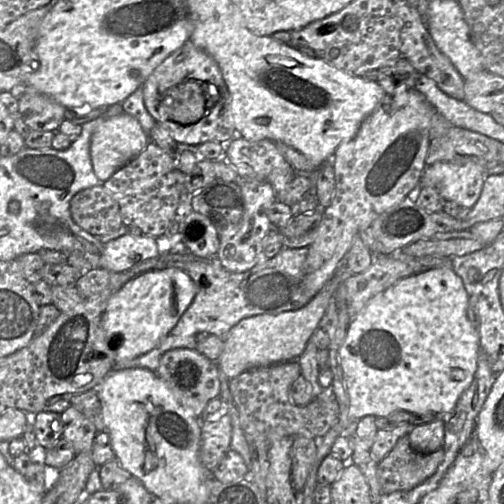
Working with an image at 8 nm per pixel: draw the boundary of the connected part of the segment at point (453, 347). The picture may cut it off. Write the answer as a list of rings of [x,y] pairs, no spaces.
[[[450,266],[434,268],[405,277],[370,299],[362,311],[348,324],[347,335],[340,348],[340,363],[350,396],[349,411],[339,412],[336,423],[329,431],[324,436],[314,438],[316,444],[316,459],[313,467],[319,467],[325,456],[330,454],[335,439],[341,435],[342,431],[349,425],[357,424],[364,416],[372,415],[375,417],[385,417],[399,410],[404,410],[409,413],[432,412],[435,414],[444,414],[450,412],[455,407],[458,398],[473,380],[480,354],[478,330],[467,316],[468,300],[469,295],[463,285],[462,279]]]

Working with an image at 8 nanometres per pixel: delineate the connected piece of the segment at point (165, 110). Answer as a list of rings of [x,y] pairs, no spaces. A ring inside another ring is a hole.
[[[186,41],[164,59],[143,84],[144,104],[155,121],[163,125],[177,143],[201,145],[205,142],[228,143],[234,126],[230,114],[230,95],[218,63],[205,51]]]

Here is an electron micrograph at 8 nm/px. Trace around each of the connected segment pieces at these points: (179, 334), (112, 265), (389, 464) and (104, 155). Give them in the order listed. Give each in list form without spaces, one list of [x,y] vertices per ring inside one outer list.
[[[308,247],[282,248],[273,258],[262,259],[243,273],[232,273],[224,269],[216,256],[194,260],[189,264],[187,273],[196,286],[196,295],[175,327],[153,349],[134,359],[116,362],[112,370],[143,368],[156,372],[165,352],[176,348],[197,350],[197,335],[200,333],[213,334],[225,341],[229,331],[242,319],[304,307],[312,299],[306,295],[303,283],[307,254]]]
[[[125,234],[104,244],[99,267],[110,272],[127,271],[135,264],[158,255],[158,244],[152,236]]]
[[[409,435],[402,436],[393,449],[377,465],[377,478],[381,495],[413,489],[436,472],[443,458],[444,451],[442,448],[431,453],[419,453],[411,447]]]
[[[121,113],[106,119],[93,132],[90,140],[90,157],[95,175],[100,181],[105,182],[118,169],[139,155],[149,142],[149,136],[133,116]]]

